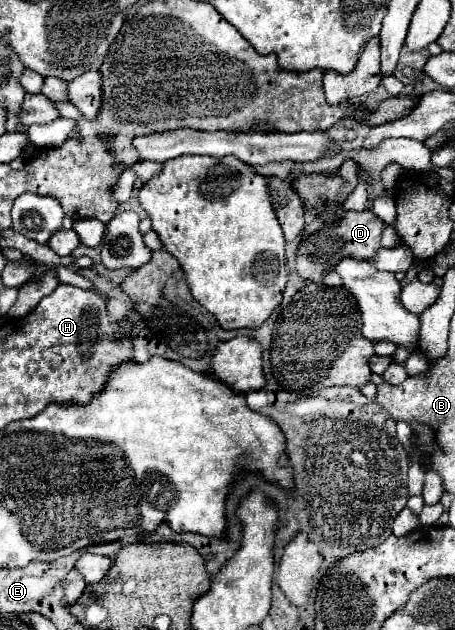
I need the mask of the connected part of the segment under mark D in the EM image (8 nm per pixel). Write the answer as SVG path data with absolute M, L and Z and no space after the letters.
M369 209L345 211L343 217L339 219L339 225L333 225L333 227L323 225L319 231L315 231L313 235L309 235L305 241L299 243L297 261L295 261L297 273L307 281L321 281L321 273L333 269L333 265L335 265L335 261L339 261L339 257L345 257L345 255L353 255L359 259L375 257L377 251L381 249L383 225L385 223L377 215L373 215L373 211L369 211Z

